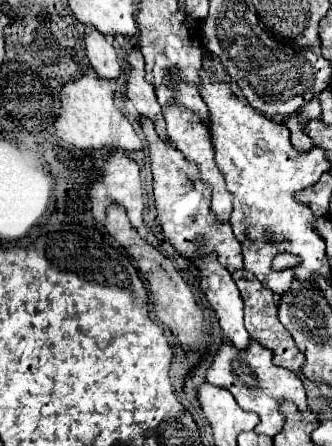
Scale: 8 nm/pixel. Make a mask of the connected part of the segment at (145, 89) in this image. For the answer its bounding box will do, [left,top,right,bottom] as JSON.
[126,51,170,141]

